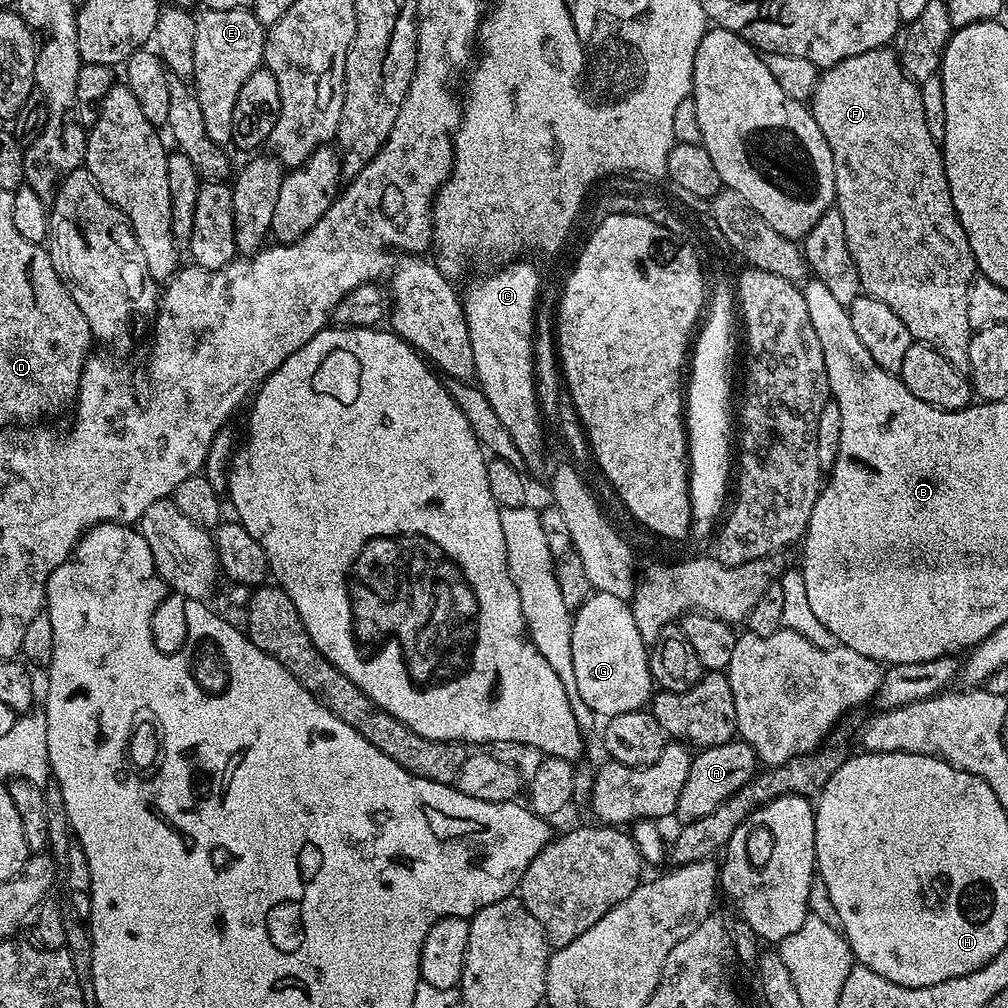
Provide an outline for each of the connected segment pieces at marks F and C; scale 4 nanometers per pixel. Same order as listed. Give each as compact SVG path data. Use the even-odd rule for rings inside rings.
M891 47L875 48L866 50L866 54L854 54L854 58L846 58L832 68L823 69L820 73L820 80L816 83L810 107L814 122L818 122L818 130L822 130L830 146L830 154L834 154L834 186L836 187L834 207L840 211L842 222L846 225L846 246L850 246L854 266L858 266L858 278L863 295L878 298L878 302L886 302L886 306L890 306L890 310L894 310L894 314L902 318L902 323L905 324L906 330L910 330L915 343L925 344L938 350L938 354L942 354L942 358L946 358L950 366L967 374L970 370L970 338L974 330L968 321L966 302L970 286L978 275L978 269L974 254L970 250L970 242L966 238L966 230L962 230L962 222L958 222L954 202L950 198L950 186L946 182L944 153L941 145L930 134L926 126L920 84L905 74L904 68L900 65L899 55Z
M508 262L497 272L488 272L485 276L480 276L476 281L469 284L468 289L463 289L462 303L464 313L466 314L466 326L470 330L470 346L474 346L474 366L476 374L474 377L475 383L482 390L482 394L486 394L486 398L490 402L490 407L494 409L494 414L498 414L502 426L506 426L506 430L510 430L510 438L514 438L514 446L518 446L518 450L522 454L525 465L530 469L540 468L544 464L544 428L546 429L545 421L542 419L540 411L540 397L536 395L536 361L534 359L534 337L536 335L536 309L538 307L538 299L536 295L540 292L540 272L532 264L520 264L524 262Z

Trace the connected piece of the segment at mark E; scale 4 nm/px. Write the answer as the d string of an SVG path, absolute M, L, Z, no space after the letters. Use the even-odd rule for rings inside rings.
M251 7L204 10L201 13L194 34L194 70L190 80L194 85L198 106L202 106L206 134L210 134L216 144L228 146L232 144L232 123L238 90L242 90L242 82L246 82L246 78L250 78L250 74L261 67L266 28L258 22Z

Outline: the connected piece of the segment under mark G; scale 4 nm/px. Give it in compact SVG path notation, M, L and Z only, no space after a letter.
M593 591L591 596L588 597L588 600L574 612L572 617L572 633L570 634L570 654L574 656L574 678L578 682L578 694L582 694L582 702L586 702L586 706L590 706L590 710L597 717L601 716L601 718L607 718L617 716L618 714L638 712L651 701L654 695L654 681L652 679L652 671L648 665L649 651L649 645L644 644L642 642L642 636L638 634L638 626L634 623L632 605L629 601L623 600L622 598L614 598L614 594Z

